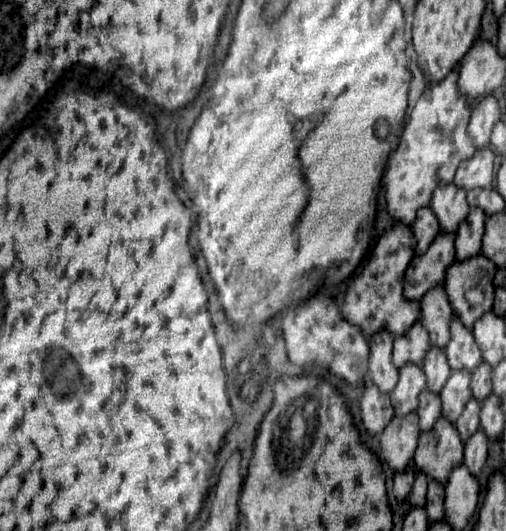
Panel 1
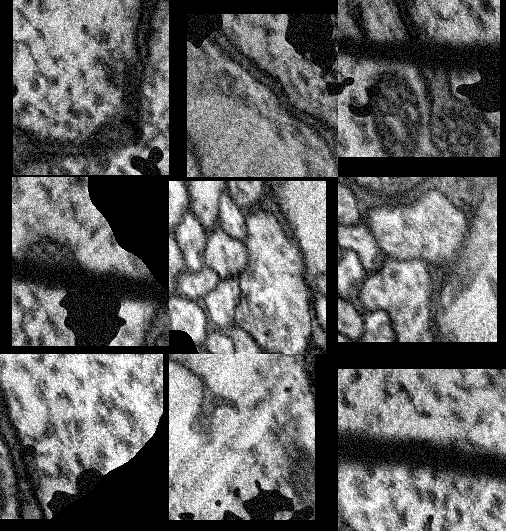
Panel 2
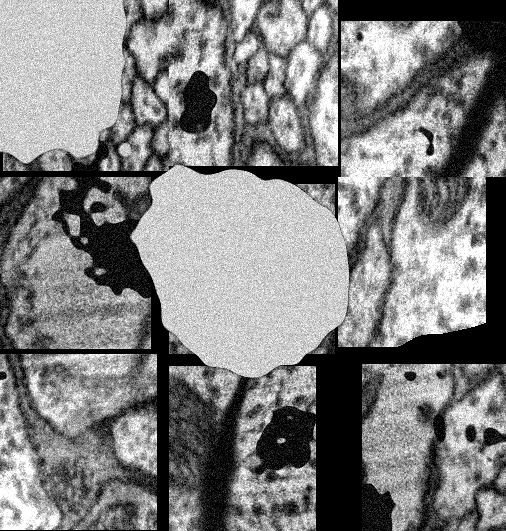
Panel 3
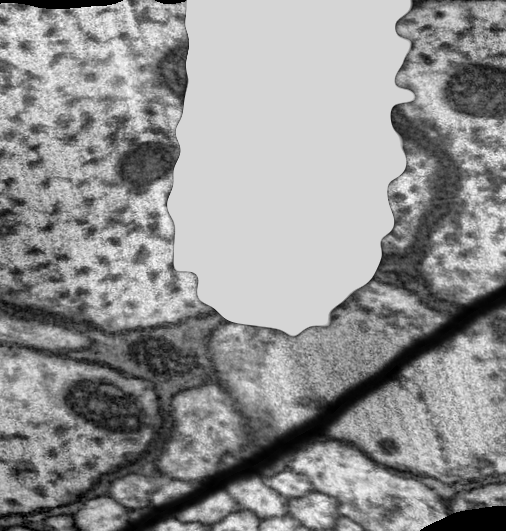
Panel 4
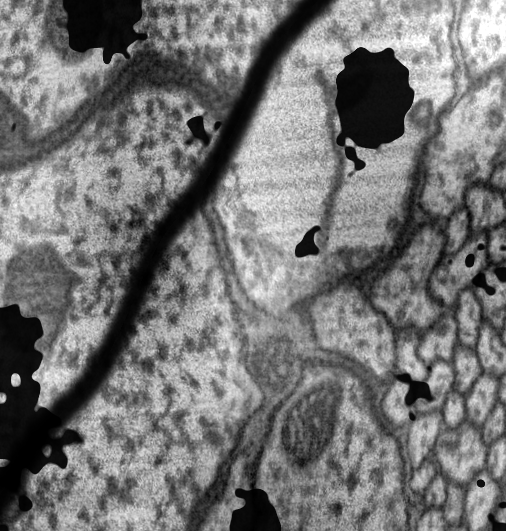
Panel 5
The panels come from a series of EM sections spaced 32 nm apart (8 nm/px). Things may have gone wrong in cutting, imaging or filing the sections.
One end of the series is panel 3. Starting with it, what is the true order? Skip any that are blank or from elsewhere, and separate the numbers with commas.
3, 5, 2, 1, 4

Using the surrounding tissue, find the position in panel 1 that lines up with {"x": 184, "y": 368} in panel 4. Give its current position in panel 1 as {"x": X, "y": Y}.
{"x": 265, "y": 346}

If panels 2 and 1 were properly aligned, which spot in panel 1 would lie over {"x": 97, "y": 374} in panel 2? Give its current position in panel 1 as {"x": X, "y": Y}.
{"x": 122, "y": 26}

